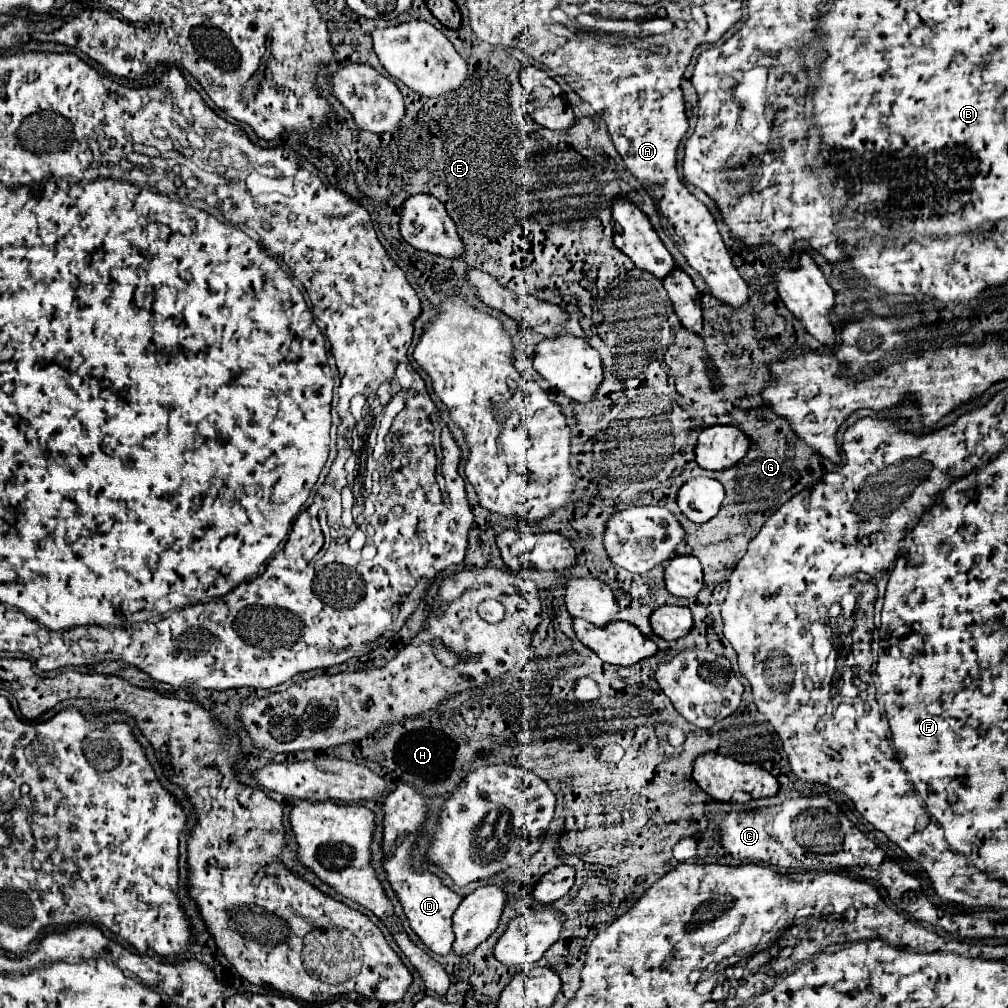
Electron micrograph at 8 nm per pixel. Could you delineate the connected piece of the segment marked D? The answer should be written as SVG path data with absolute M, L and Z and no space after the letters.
M400 783L386 799L384 799L384 845L382 851L386 855L384 869L388 873L388 881L398 893L398 899L404 907L404 913L410 921L412 931L424 941L428 949L438 955L446 955L452 951L454 933L452 933L452 913L460 905L462 897L448 889L442 879L430 871L412 867L412 849L418 843L418 827L428 819L430 807L422 793L414 785Z

